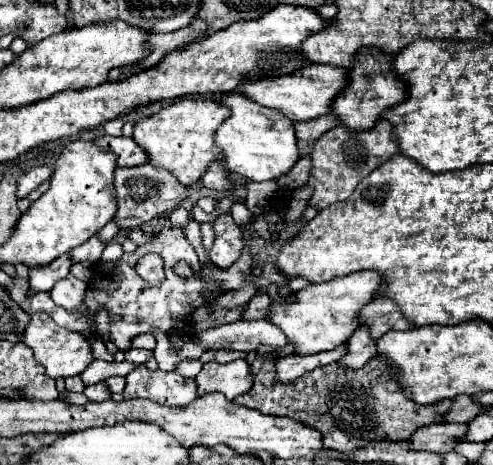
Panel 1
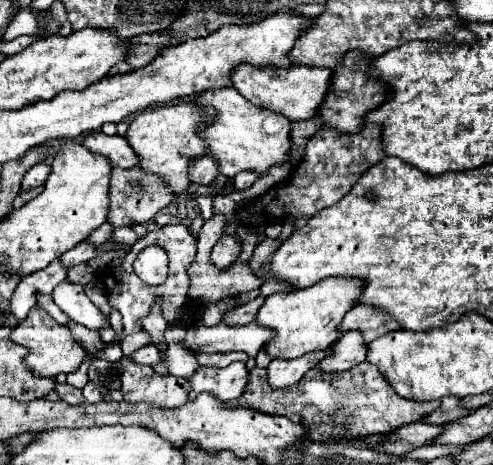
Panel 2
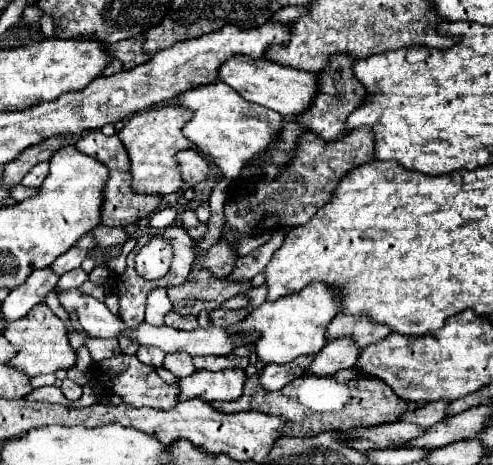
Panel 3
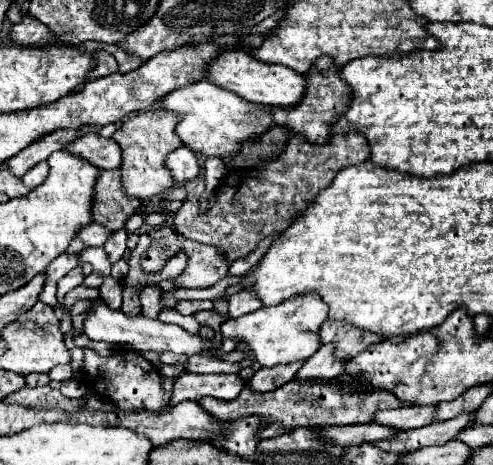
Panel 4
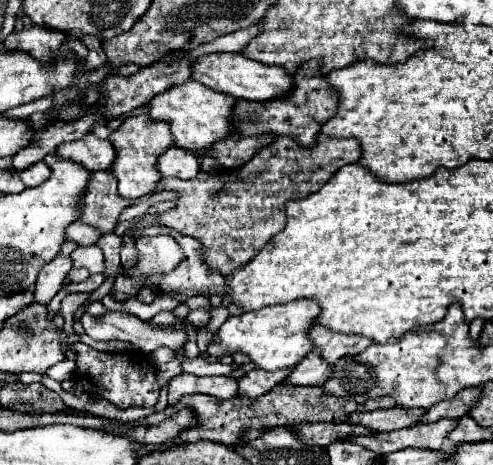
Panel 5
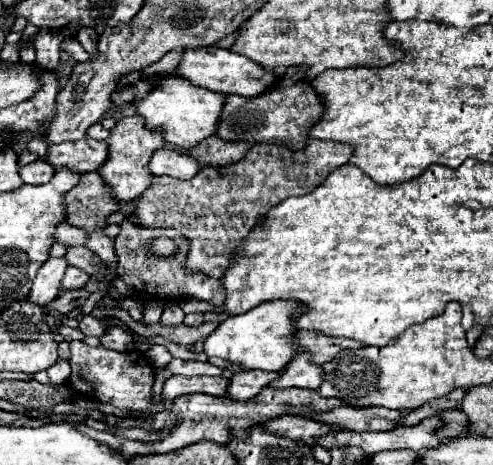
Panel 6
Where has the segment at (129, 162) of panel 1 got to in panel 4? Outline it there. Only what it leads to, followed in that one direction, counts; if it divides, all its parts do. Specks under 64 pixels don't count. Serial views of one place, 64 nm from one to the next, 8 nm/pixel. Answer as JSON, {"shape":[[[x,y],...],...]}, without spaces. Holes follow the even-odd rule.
{"shape":[[[84,134],[66,146],[66,152],[90,162],[98,170],[112,170],[120,166],[120,148],[112,138]]]}

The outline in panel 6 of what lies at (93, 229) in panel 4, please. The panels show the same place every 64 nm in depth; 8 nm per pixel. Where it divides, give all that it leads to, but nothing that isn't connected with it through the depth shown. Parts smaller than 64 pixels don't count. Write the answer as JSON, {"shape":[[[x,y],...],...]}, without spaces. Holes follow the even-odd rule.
{"shape":[[[66,222],[56,226],[56,234],[54,234],[54,242],[64,244],[64,246],[84,246],[88,234],[76,226],[70,226]]]}

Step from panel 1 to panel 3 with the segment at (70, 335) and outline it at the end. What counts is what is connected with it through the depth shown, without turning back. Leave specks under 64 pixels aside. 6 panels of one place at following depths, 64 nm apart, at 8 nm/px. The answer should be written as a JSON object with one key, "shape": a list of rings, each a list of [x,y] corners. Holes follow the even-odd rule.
{"shape":[[[36,304],[28,316],[12,322],[6,326],[4,336],[8,342],[16,348],[14,358],[8,360],[8,366],[26,374],[26,376],[38,376],[38,374],[52,374],[58,368],[70,368],[76,362],[76,352],[68,342],[68,330],[64,328],[62,320],[52,314],[52,310],[46,304]]]}

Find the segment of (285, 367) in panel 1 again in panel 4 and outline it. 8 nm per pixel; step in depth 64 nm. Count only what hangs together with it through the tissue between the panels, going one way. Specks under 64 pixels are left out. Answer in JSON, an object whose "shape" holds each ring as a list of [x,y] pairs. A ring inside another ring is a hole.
{"shape":[[[302,362],[296,364],[288,364],[288,366],[276,366],[276,368],[260,368],[252,374],[252,378],[246,382],[246,386],[252,392],[270,392],[276,390],[280,384],[286,384],[294,378],[294,374],[298,372]]]}

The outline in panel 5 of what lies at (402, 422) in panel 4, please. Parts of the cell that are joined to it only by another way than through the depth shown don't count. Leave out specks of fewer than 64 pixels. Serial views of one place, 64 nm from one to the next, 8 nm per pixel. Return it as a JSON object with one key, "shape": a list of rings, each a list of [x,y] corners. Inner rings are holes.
{"shape":[[[380,408],[372,412],[352,412],[348,416],[348,424],[362,424],[374,432],[392,432],[418,424],[424,412],[424,408]]]}

